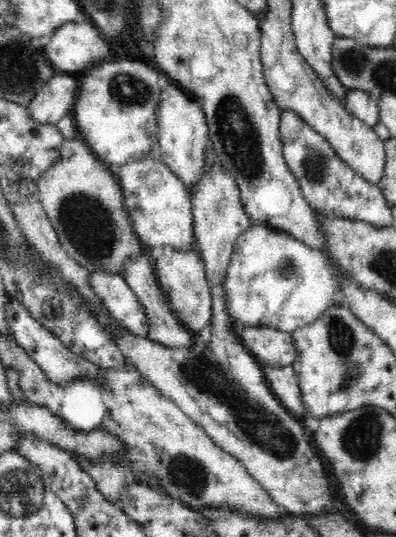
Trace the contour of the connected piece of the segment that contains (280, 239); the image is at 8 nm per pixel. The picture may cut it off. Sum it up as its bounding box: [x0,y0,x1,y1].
[225,226,347,333]

